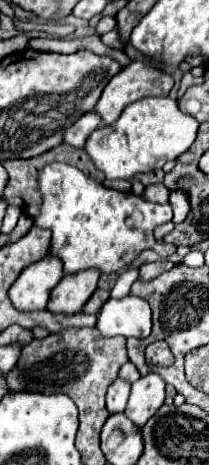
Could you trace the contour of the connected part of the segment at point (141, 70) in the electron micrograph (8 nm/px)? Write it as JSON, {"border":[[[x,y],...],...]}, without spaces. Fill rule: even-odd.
{"border":[[[132,61],[124,71],[116,73],[104,87],[96,111],[102,115],[102,123],[114,123],[122,109],[146,95],[166,97],[174,85],[172,75],[154,67],[152,63]]]}

